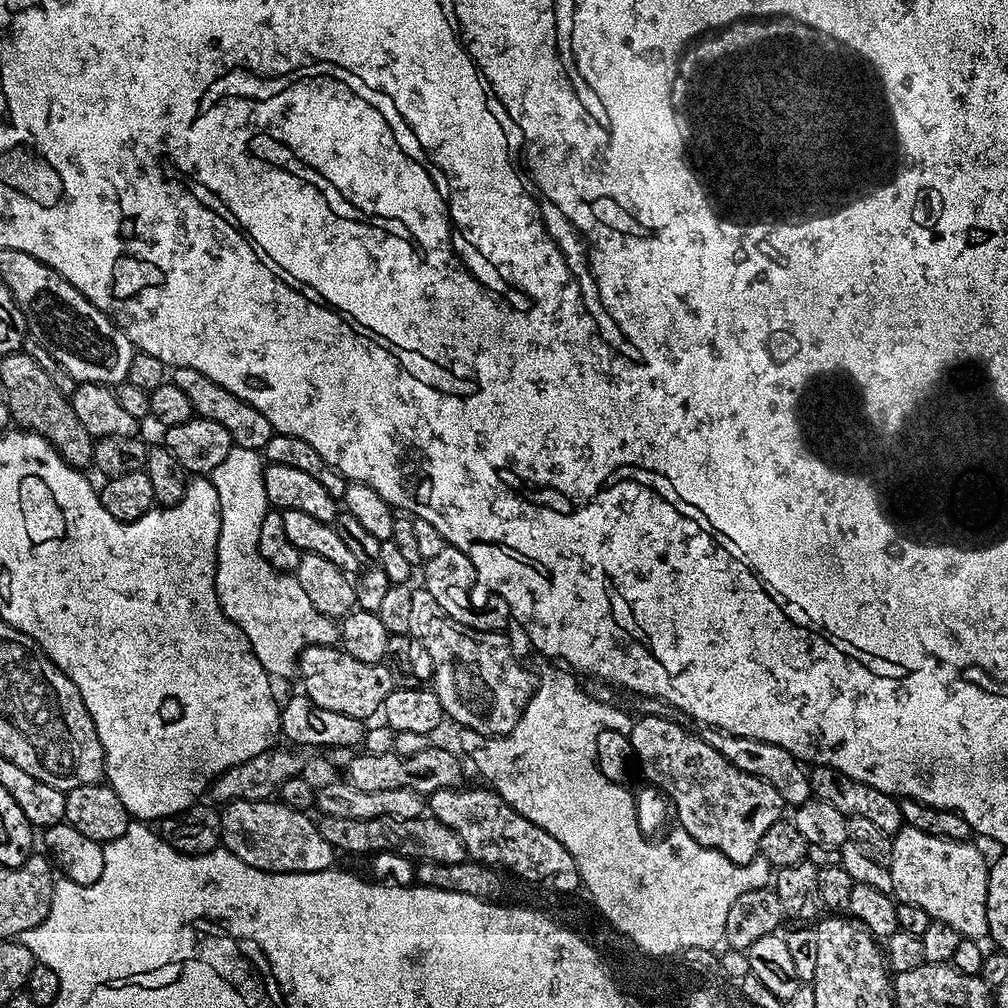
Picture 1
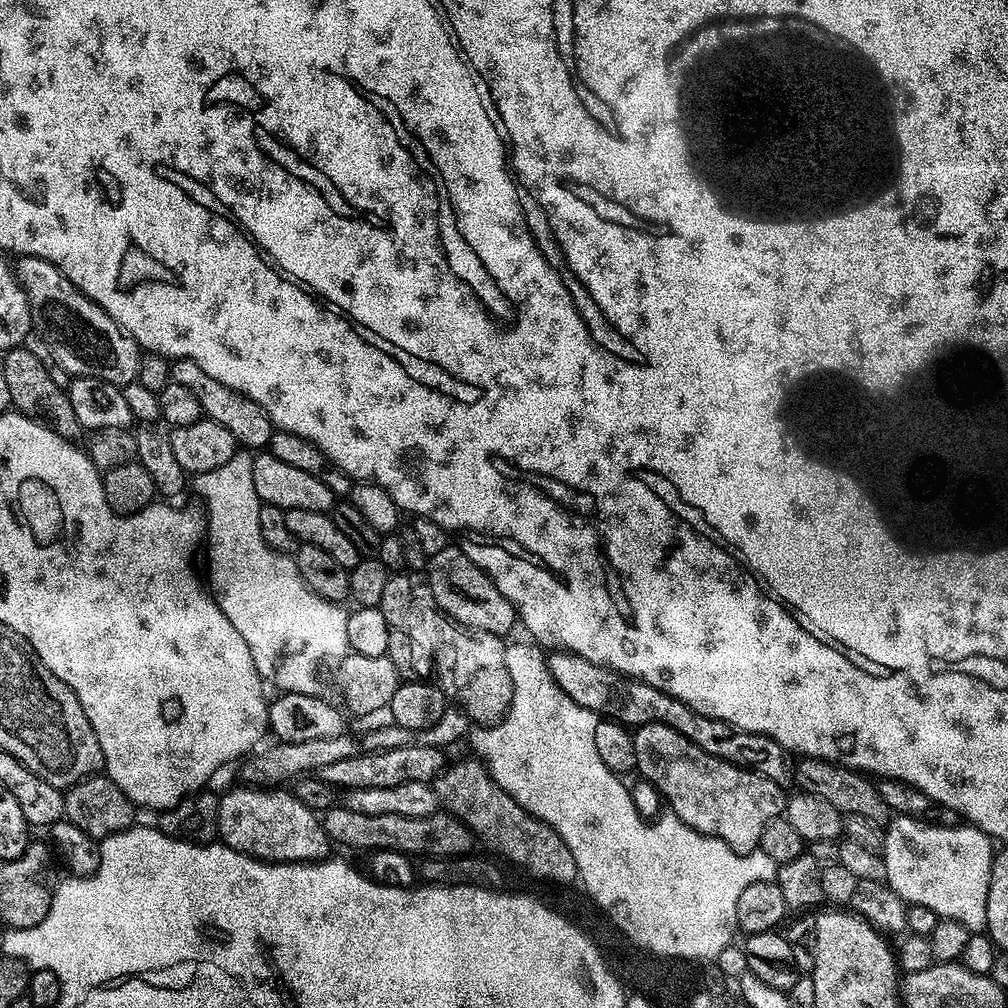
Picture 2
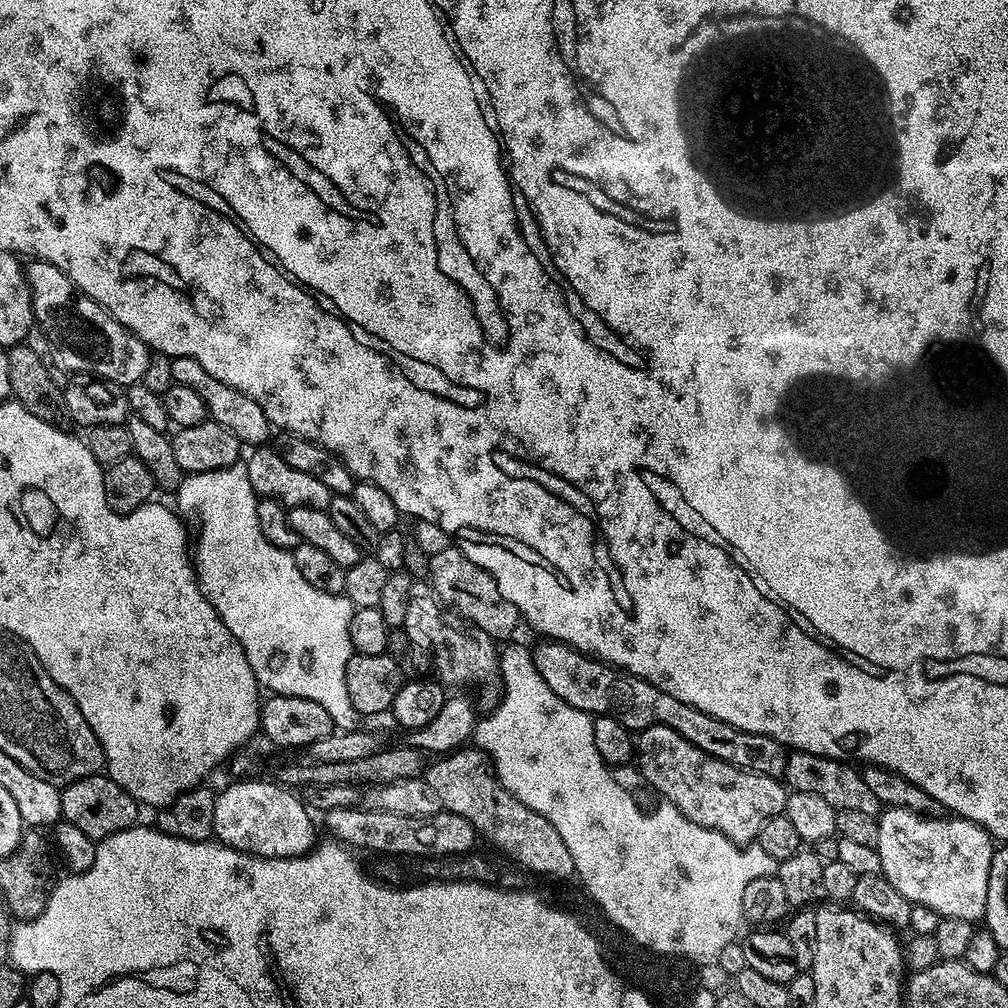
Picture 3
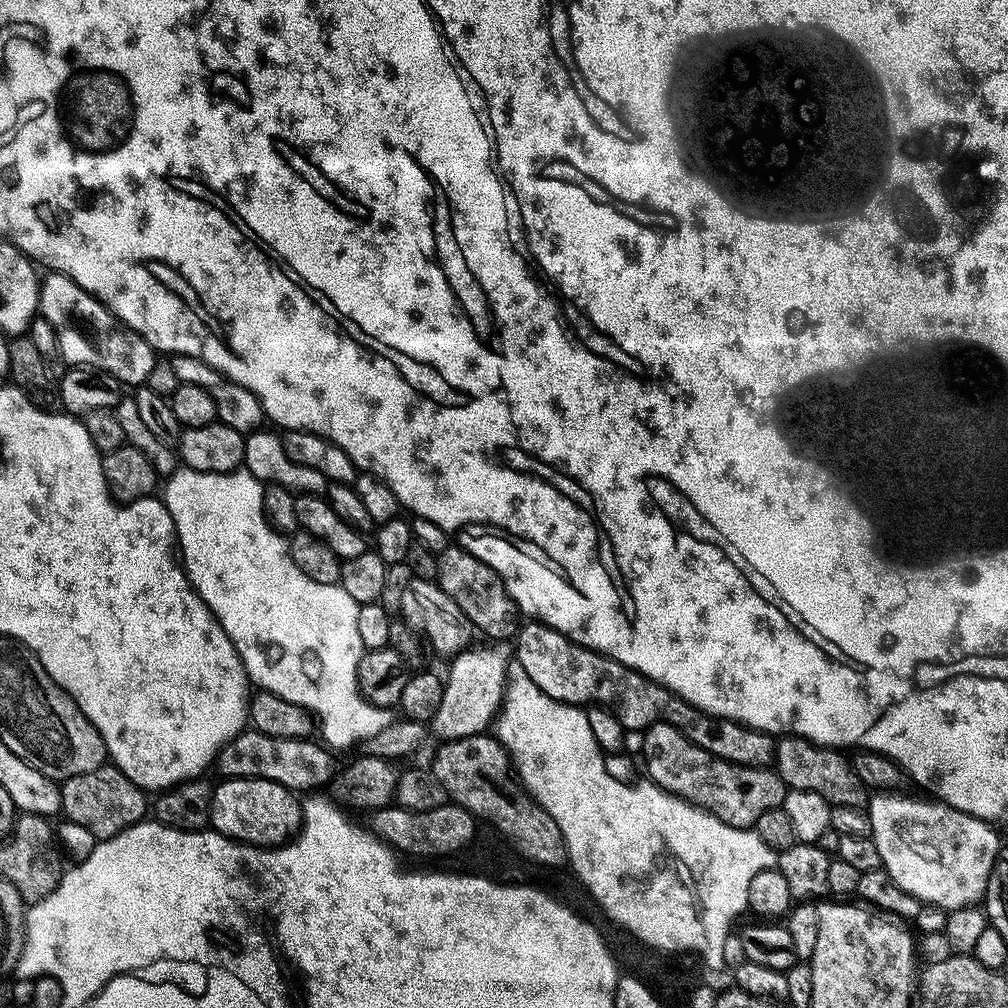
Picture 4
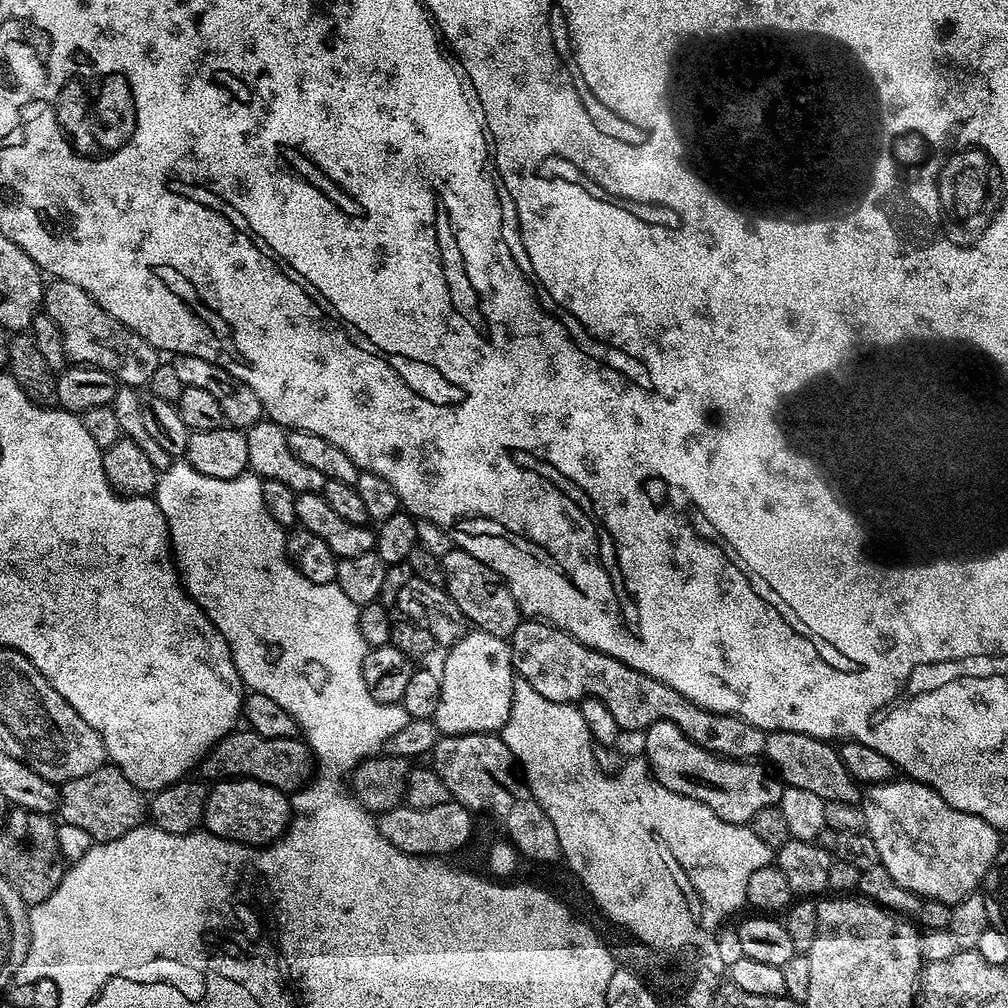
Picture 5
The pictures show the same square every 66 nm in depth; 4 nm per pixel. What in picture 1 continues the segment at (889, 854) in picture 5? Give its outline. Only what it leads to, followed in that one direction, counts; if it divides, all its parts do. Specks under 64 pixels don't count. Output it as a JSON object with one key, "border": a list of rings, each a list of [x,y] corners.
{"border":[[[903,827],[892,837],[892,892],[897,901],[922,906],[934,920],[954,926],[964,938],[988,936],[986,890],[989,861],[968,840],[934,838],[917,828]]]}

